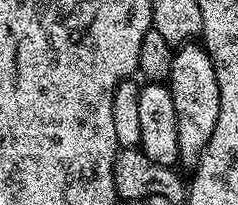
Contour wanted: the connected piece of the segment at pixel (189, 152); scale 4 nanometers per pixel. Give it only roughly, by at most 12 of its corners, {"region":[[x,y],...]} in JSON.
{"region":[[201,42],[175,50],[181,166],[206,152],[220,114],[214,62]]}

